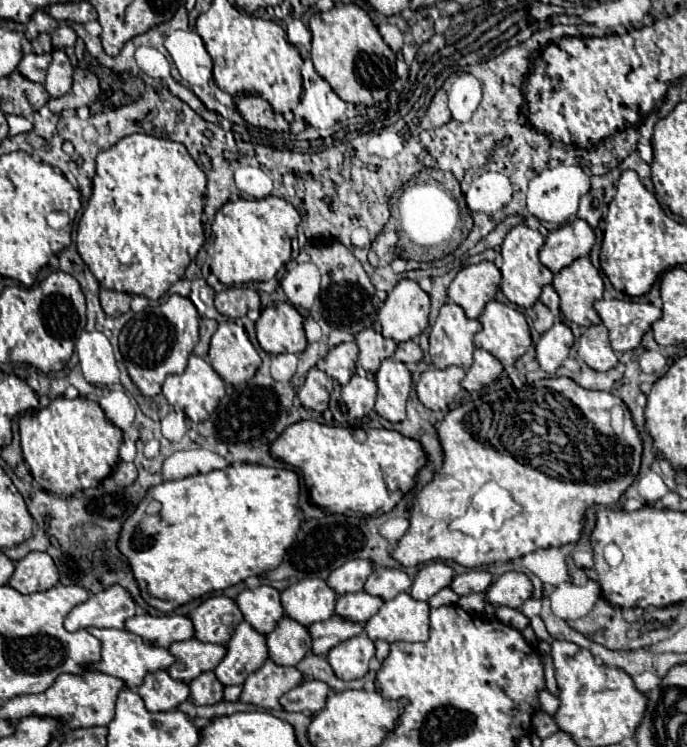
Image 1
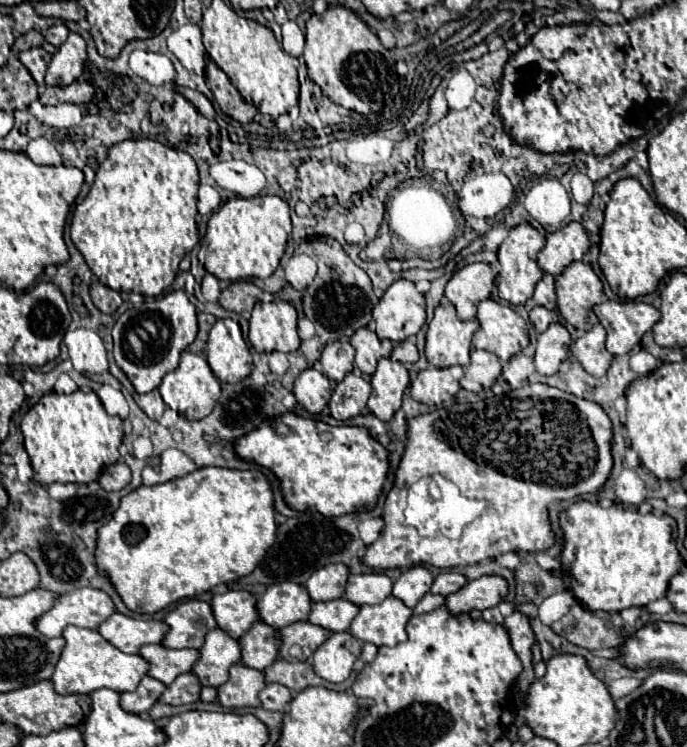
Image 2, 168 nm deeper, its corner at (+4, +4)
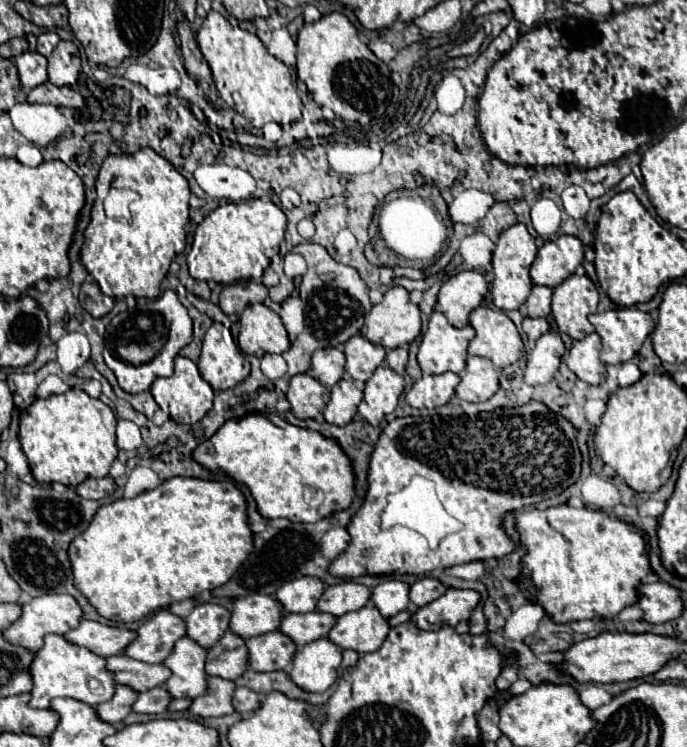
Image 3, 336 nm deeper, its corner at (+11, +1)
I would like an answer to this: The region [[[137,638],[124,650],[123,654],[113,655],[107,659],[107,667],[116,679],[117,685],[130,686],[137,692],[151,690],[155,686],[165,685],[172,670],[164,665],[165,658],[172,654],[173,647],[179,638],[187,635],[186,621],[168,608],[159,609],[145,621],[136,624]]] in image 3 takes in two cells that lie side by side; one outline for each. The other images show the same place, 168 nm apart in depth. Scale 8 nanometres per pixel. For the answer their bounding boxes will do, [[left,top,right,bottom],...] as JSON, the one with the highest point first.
[[124,608,187,664],[107,654,172,692]]

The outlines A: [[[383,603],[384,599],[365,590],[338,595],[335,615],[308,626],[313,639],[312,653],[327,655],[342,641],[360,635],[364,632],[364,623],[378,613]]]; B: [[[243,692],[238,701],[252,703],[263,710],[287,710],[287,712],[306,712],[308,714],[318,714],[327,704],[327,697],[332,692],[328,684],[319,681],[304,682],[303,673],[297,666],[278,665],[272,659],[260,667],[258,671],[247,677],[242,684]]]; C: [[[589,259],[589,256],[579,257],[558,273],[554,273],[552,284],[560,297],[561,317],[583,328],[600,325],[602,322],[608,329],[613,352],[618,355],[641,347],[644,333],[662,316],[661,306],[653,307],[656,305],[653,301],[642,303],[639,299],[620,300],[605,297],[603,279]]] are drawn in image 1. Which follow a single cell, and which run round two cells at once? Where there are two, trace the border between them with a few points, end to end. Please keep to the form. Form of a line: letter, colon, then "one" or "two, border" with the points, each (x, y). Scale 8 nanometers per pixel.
A: two, border (335, 614), (349, 618), (363, 624)
B: two, border (304, 682), (293, 686), (280, 699), (280, 705), (284, 709)
C: two, border (604, 297), (598, 299), (593, 304), (594, 310), (601, 321)

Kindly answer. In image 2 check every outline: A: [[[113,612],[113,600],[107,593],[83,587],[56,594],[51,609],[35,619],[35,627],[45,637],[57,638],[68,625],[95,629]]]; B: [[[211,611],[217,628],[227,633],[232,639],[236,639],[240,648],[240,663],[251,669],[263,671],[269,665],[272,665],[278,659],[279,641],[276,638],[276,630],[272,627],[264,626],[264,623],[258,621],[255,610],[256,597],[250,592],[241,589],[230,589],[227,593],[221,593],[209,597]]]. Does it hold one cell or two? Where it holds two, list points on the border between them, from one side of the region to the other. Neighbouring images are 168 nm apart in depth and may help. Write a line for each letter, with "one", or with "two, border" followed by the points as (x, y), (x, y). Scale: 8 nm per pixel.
A: one
B: two, border (257, 620), (247, 630), (236, 639)

